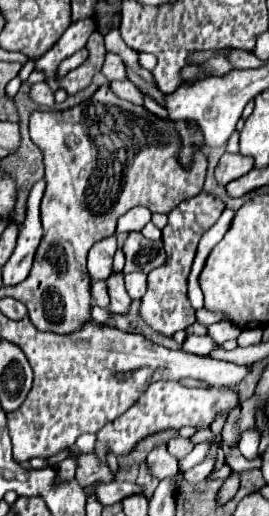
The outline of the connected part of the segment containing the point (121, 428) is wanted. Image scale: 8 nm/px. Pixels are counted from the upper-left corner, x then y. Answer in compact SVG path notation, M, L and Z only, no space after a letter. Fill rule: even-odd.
M154 382L134 402L132 408L128 408L122 416L106 424L96 434L94 454L98 456L100 462L106 462L106 456L110 452L116 456L126 456L136 448L140 440L158 434L162 430L170 430L170 428L178 430L184 426L206 430L216 420L216 414L228 416L228 412L234 410L238 404L240 404L240 396L232 388L184 388L180 382Z

